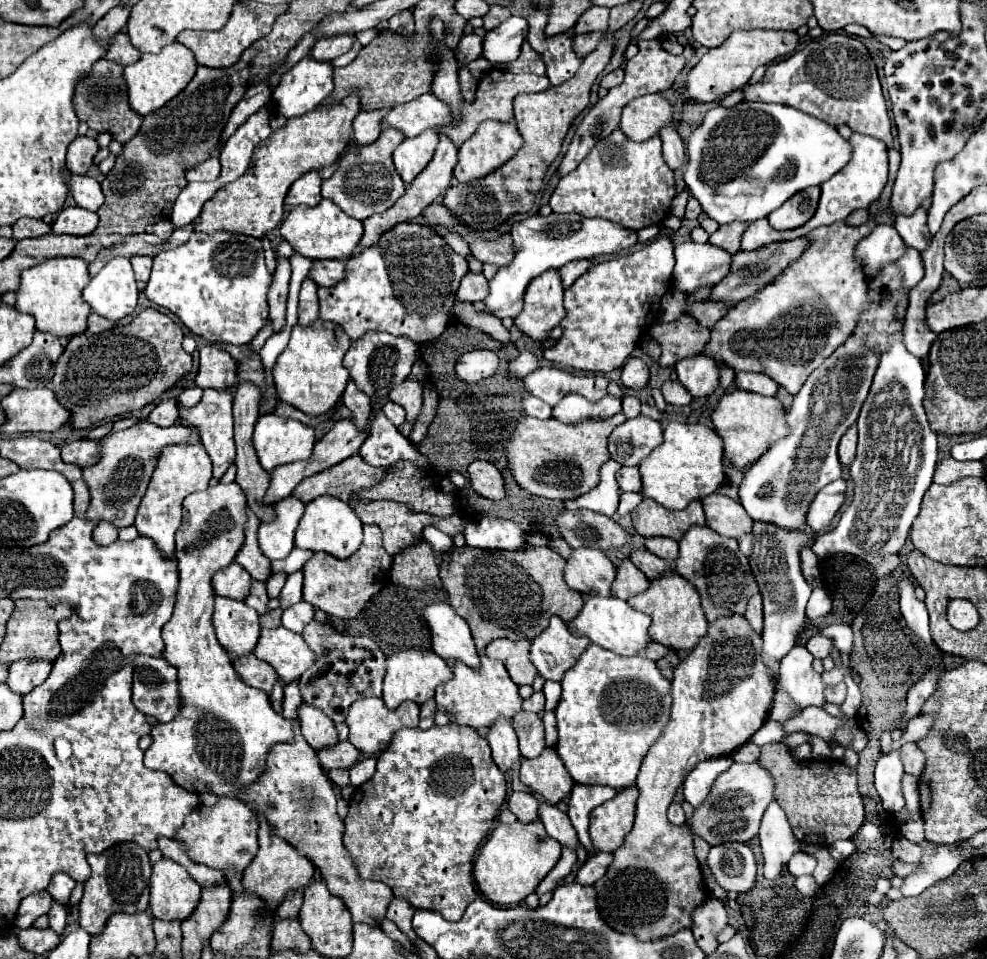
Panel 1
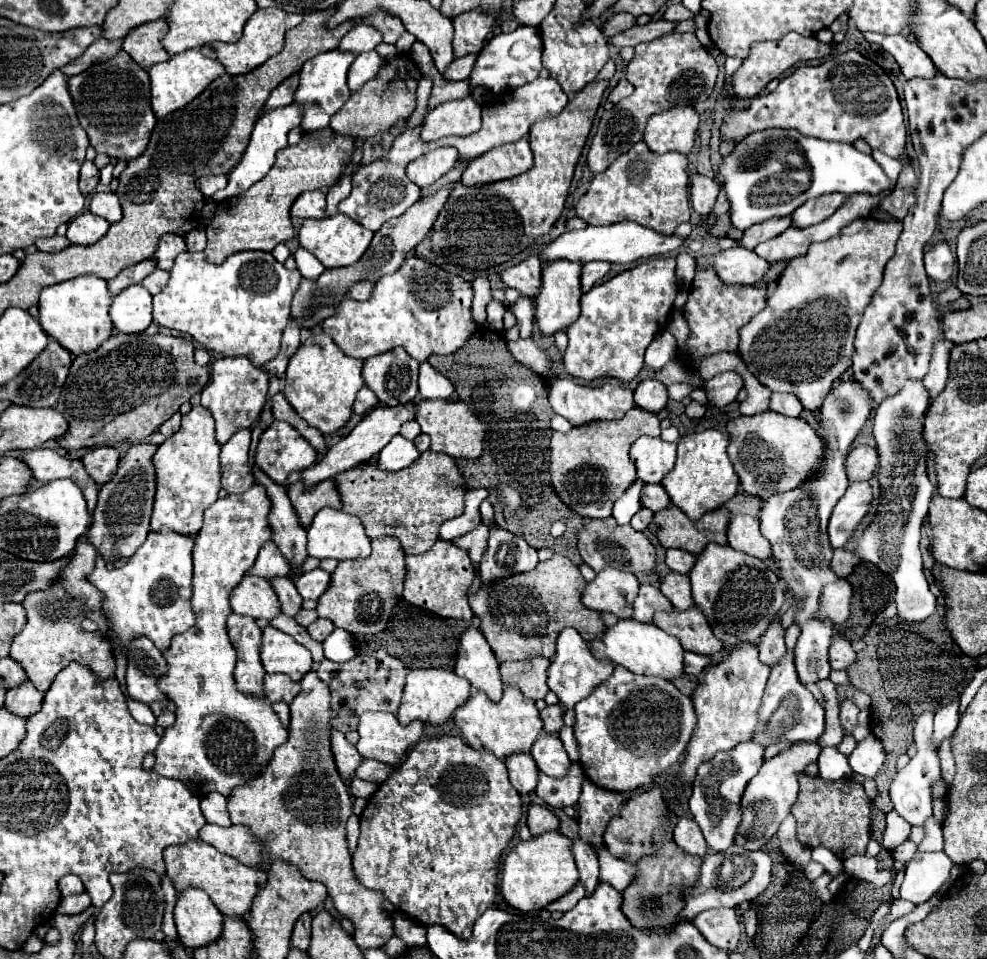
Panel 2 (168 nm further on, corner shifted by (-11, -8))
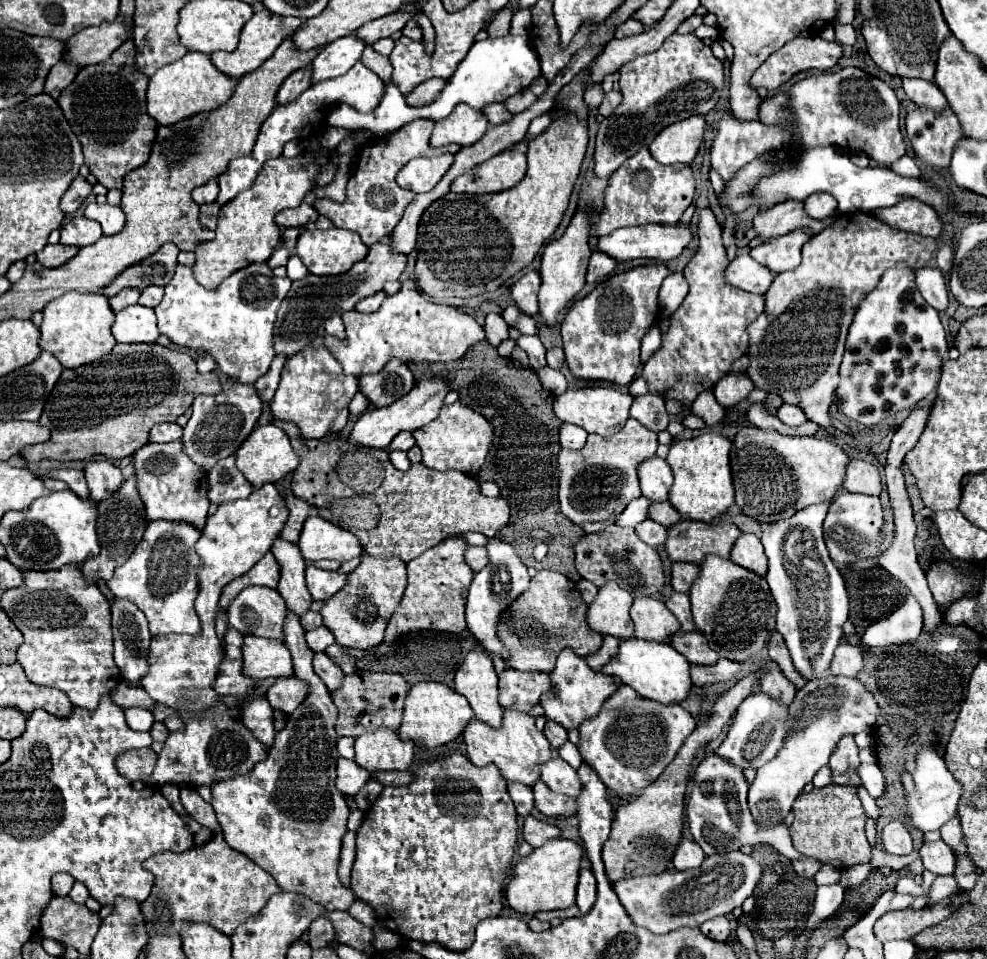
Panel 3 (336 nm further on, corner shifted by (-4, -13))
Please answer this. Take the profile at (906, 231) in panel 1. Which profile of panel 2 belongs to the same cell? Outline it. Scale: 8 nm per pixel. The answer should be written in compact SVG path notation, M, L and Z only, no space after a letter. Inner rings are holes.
M934 241L928 253L924 253L926 273L934 281L948 281L954 269L954 257L946 241Z

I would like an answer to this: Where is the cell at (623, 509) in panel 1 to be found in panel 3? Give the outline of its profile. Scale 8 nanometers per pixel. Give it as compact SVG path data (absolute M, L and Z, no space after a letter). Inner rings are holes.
M653 520L641 522L639 526L635 526L635 532L637 532L637 536L639 536L645 544L649 544L649 546L653 546L653 548L663 546L665 540L667 540L667 528L661 526L661 524L657 524L657 522L653 522Z

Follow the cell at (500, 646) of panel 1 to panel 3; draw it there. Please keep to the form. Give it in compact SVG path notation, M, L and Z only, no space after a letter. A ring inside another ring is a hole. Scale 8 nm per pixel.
M507 668L499 676L499 702L503 708L515 712L529 712L539 704L539 696L549 690L551 680L545 672L519 672Z

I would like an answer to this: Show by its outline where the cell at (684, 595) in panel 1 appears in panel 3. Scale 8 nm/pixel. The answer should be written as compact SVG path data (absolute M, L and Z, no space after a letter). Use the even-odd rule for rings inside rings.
M679 632L671 638L671 646L683 654L691 664L697 664L697 666L711 666L717 662L717 654L709 648L707 644L707 638L703 638L701 632L693 632L693 634L687 634L687 632Z

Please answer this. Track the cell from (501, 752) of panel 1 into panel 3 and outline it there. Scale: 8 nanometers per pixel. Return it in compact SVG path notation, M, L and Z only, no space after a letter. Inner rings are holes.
M509 782L507 784L507 790L515 802L515 808L517 808L517 814L519 816L529 816L531 810L533 810L533 790L531 786L525 786L525 784L517 784L517 782Z

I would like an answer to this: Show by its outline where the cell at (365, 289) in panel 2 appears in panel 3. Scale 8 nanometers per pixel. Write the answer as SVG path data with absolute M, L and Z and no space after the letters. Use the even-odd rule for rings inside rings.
M377 292L377 294L373 294L373 296L369 296L369 298L363 298L357 306L355 306L355 310L357 312L365 312L365 314L371 314L371 312L375 312L375 310L379 310L379 306L381 306L381 302L387 298L387 294L385 292Z

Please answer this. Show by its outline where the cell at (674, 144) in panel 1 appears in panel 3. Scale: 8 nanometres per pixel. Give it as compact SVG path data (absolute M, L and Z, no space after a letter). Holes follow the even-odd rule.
M709 208L699 210L699 250L693 256L693 260L685 266L685 280L689 284L689 294L683 300L683 304L679 306L679 310L671 316L671 326L669 330L663 334L663 344L661 348L643 364L641 376L645 378L649 392L663 396L665 400L677 400L681 404L681 412L691 410L693 400L705 392L711 390L725 374L729 374L733 362L737 358L741 358L747 348L749 348L749 334L747 334L747 326L763 312L765 308L765 298L759 294L749 294L745 290L733 288L731 284L725 282L723 274L727 268L727 252L721 240L721 226L715 220L715 214Z

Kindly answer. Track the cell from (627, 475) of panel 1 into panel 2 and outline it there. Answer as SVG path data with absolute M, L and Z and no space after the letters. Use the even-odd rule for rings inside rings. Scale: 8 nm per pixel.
M644 485L642 487L642 497L640 497L642 505L648 507L650 511L658 511L658 509L666 509L670 505L670 497L664 491L662 485Z

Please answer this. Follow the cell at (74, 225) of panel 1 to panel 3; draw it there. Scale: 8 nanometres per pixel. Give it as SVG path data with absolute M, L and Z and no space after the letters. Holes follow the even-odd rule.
M85 216L81 218L73 218L71 222L67 222L61 228L61 244L67 246L89 246L93 242L97 242L97 238L101 236L101 226L95 220L89 220Z

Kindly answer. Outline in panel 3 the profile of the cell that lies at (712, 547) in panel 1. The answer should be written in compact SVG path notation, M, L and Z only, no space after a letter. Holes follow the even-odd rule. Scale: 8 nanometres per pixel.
M711 554L701 564L701 574L693 582L689 596L697 630L721 658L747 662L767 646L767 640L775 630L777 606L765 578L743 570L731 560Z

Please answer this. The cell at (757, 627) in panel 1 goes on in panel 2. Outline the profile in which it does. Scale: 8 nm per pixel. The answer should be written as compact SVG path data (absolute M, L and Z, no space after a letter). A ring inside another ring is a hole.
M780 619L770 621L770 625L766 627L766 633L758 641L758 651L760 651L762 663L766 663L770 667L780 661L780 657L786 651L786 645L784 645L784 629L780 625Z

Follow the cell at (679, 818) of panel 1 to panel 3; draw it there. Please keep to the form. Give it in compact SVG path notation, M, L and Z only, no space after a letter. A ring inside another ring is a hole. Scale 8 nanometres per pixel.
M687 838L681 840L681 844L677 846L679 850L673 856L673 866L675 870L691 870L691 868L699 868L701 862L705 860L703 850L699 850L699 846Z

